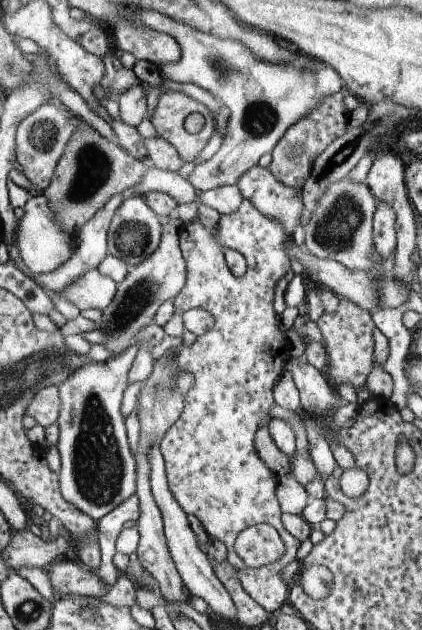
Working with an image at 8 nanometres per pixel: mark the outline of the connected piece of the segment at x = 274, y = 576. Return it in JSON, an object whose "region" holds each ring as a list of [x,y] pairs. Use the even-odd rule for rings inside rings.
{"region":[[[245,199],[237,212],[222,215],[219,226],[210,230],[199,220],[185,223],[181,235],[181,248],[186,258],[188,280],[186,288],[175,301],[176,309],[189,311],[195,308],[207,310],[215,318],[215,328],[199,336],[190,344],[178,348],[179,364],[183,372],[195,374],[195,386],[186,394],[185,410],[179,421],[165,434],[161,452],[166,461],[166,472],[171,493],[185,513],[197,517],[209,537],[222,542],[227,549],[227,559],[239,572],[239,580],[253,600],[257,600],[271,614],[280,611],[289,601],[289,586],[297,584],[297,576],[303,572],[302,561],[297,559],[301,542],[287,530],[282,520],[282,505],[278,498],[279,477],[259,457],[256,440],[262,428],[270,426],[271,408],[276,405],[274,389],[292,360],[291,342],[281,330],[280,314],[273,308],[273,296],[277,282],[291,270],[291,260],[285,250],[287,228],[265,216],[261,210]],[[225,248],[240,253],[248,264],[243,276],[233,276],[225,260]],[[266,523],[279,530],[286,545],[285,556],[275,564],[251,568],[235,551],[237,536],[253,526]]]}

